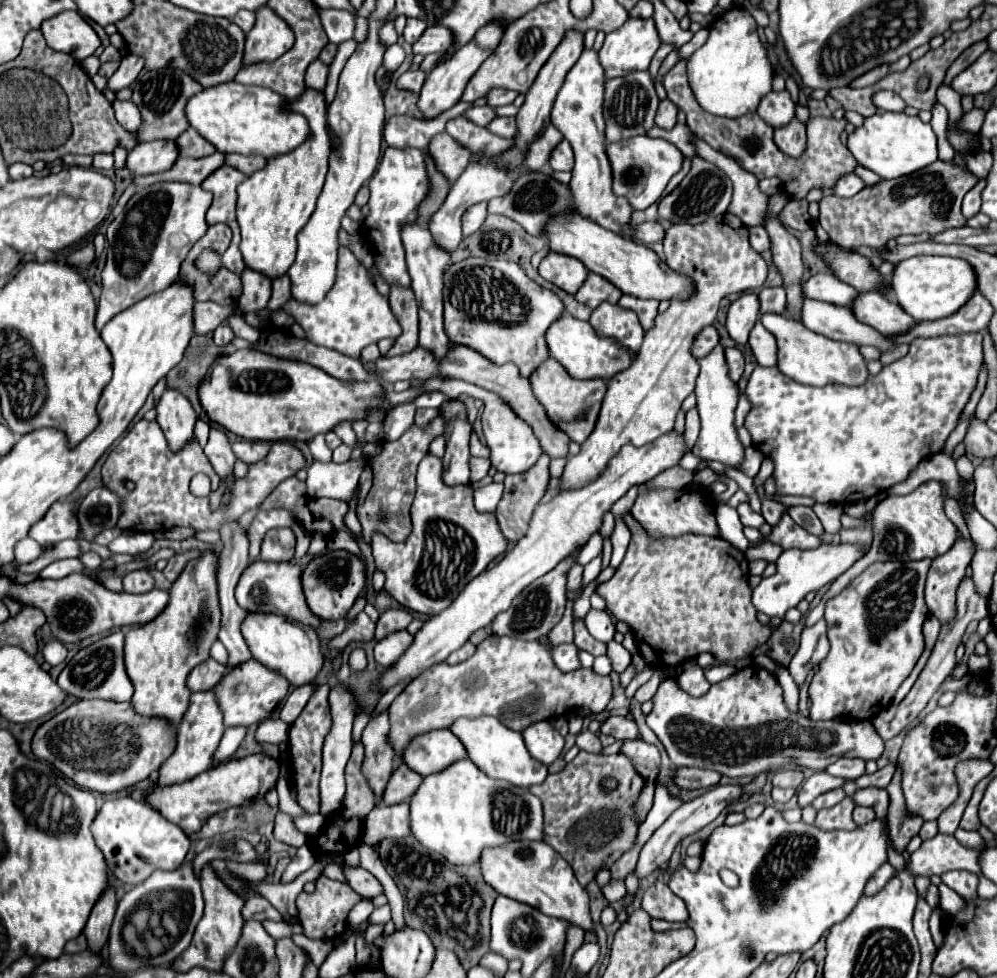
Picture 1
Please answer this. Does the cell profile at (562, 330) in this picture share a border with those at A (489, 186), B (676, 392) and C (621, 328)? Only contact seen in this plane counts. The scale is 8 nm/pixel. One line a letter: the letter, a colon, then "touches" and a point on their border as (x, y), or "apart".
A: apart
B: touches (624, 369)
C: touches (610, 337)

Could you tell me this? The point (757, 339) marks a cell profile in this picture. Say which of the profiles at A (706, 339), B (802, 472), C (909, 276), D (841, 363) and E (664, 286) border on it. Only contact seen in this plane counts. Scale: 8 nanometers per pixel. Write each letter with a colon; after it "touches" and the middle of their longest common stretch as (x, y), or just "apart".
A: apart
B: touches (766, 366)
C: apart
D: touches (774, 337)
E: apart

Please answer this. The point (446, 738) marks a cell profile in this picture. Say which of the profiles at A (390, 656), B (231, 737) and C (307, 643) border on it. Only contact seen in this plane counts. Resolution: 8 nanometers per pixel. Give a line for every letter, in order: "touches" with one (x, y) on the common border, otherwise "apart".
A: apart
B: apart
C: apart

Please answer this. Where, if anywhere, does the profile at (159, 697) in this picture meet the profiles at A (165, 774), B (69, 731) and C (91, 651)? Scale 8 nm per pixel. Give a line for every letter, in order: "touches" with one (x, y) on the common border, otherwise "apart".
A: touches (186, 709)
B: touches (151, 716)
C: touches (125, 667)

